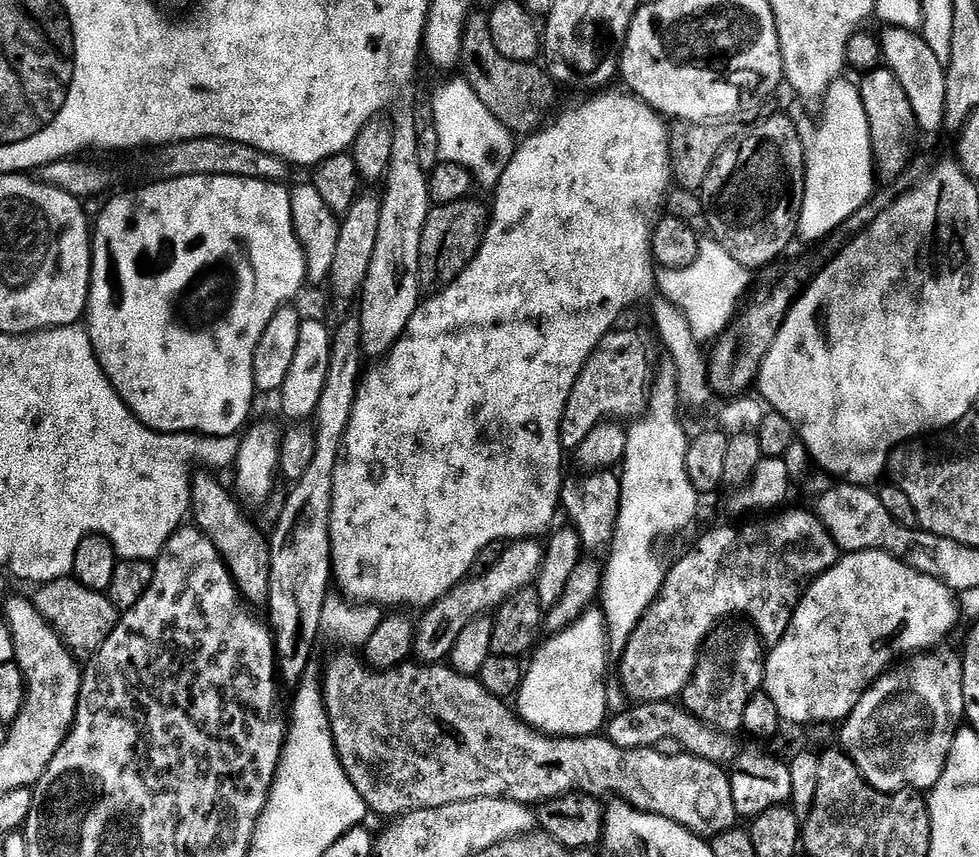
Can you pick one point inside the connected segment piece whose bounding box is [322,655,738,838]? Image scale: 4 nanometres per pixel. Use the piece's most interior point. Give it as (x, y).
(420, 736)

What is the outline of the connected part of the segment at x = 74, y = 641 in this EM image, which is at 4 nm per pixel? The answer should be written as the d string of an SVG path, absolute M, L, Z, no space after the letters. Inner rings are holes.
M75 578L52 580L43 585L44 592L38 599L41 614L56 629L60 639L72 649L73 653L94 654L110 638L110 634L120 623L121 613L103 592L95 592L82 586Z

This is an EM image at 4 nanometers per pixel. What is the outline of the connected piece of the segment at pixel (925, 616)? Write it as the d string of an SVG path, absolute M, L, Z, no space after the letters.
M865 551L850 552L841 555L833 568L829 569L828 572L824 572L805 588L804 594L800 598L800 603L796 605L796 609L792 615L792 624L786 630L786 634L782 634L779 642L771 645L764 662L763 691L767 692L771 701L777 706L781 721L788 723L789 720L792 724L828 724L831 720L847 721L851 712L856 710L856 704L863 697L864 692L872 687L872 684L880 676L885 675L889 671L887 668L899 656L906 656L905 658L908 658L913 654L927 653L929 650L943 645L947 641L944 639L955 630L956 623L959 620L962 620L961 605L958 603L954 592L942 581L927 577L926 574L915 572L915 570L904 564L898 557L894 557L888 552Z

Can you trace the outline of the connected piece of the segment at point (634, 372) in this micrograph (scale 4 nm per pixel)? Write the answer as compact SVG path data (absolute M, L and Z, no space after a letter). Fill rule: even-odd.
M620 331L608 333L599 349L592 353L576 385L572 387L560 423L560 442L565 449L575 449L582 436L581 430L587 429L589 425L595 426L609 418L616 422L625 422L628 419L631 421L643 416L648 407L650 381L654 376L654 368L648 365L652 356L644 352L644 340L638 333ZM575 424L580 427L579 430L572 428Z

